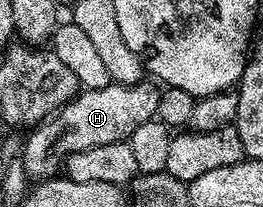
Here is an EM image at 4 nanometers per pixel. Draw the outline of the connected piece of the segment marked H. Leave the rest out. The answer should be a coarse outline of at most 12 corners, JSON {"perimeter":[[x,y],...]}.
{"perimeter":[[82,89],[29,130],[34,179],[155,120],[159,90]]}

